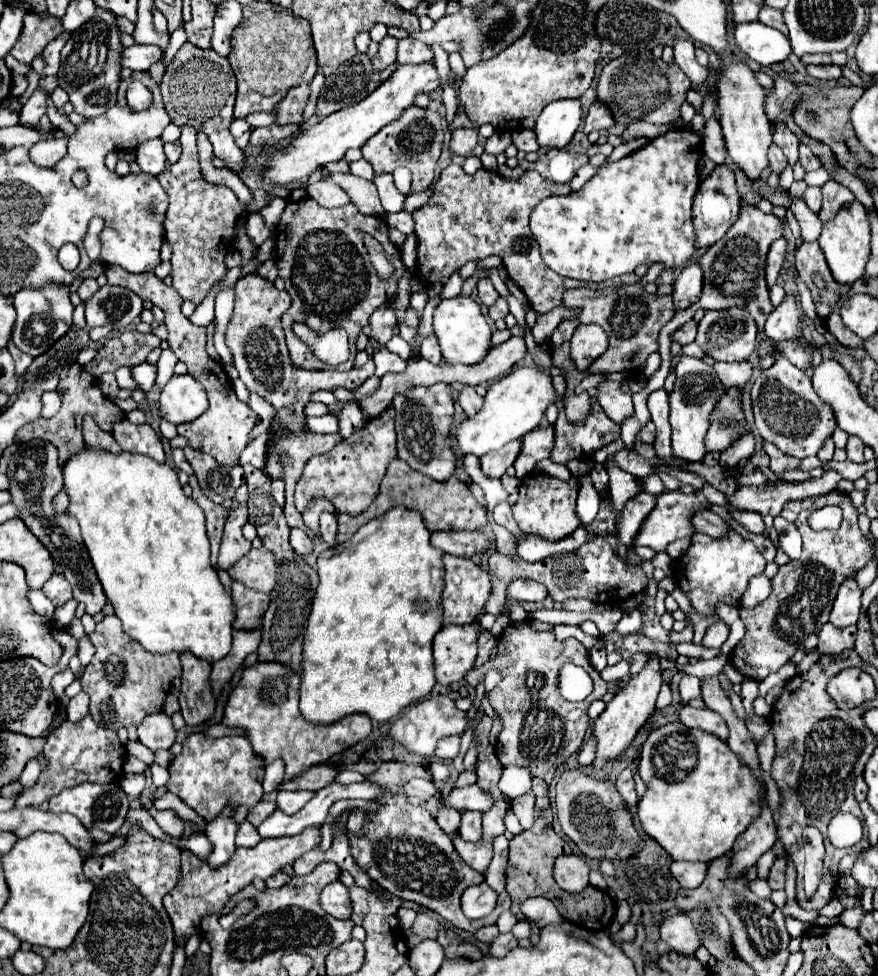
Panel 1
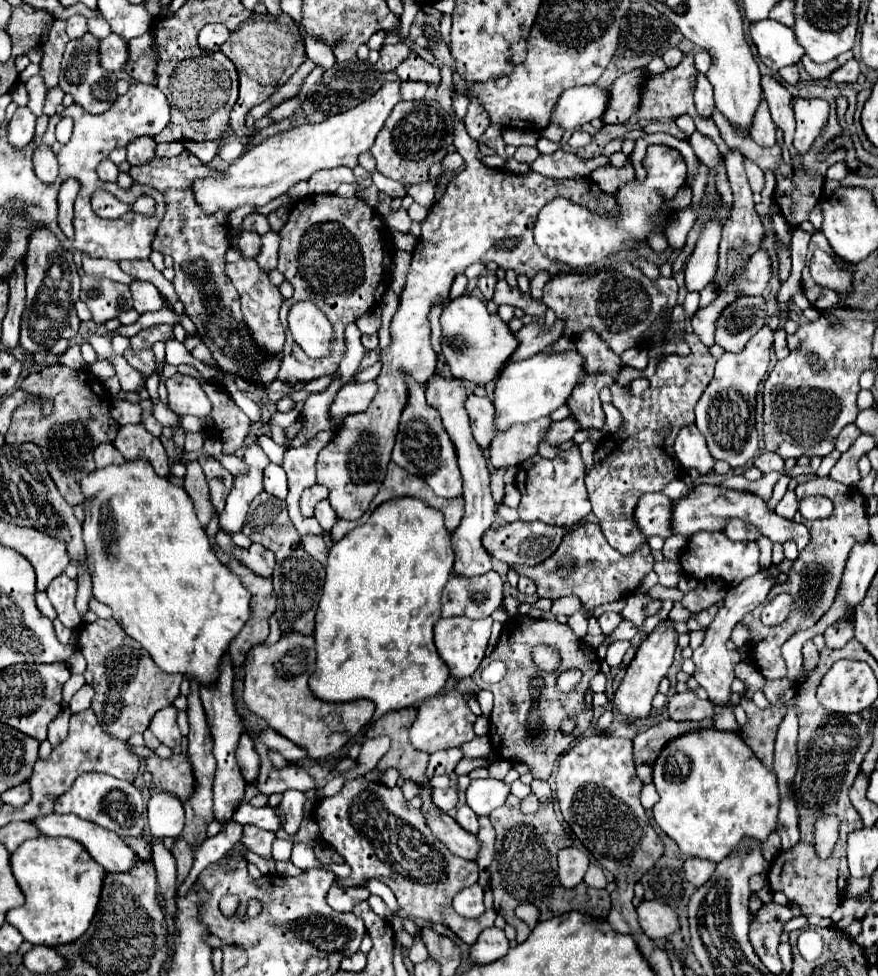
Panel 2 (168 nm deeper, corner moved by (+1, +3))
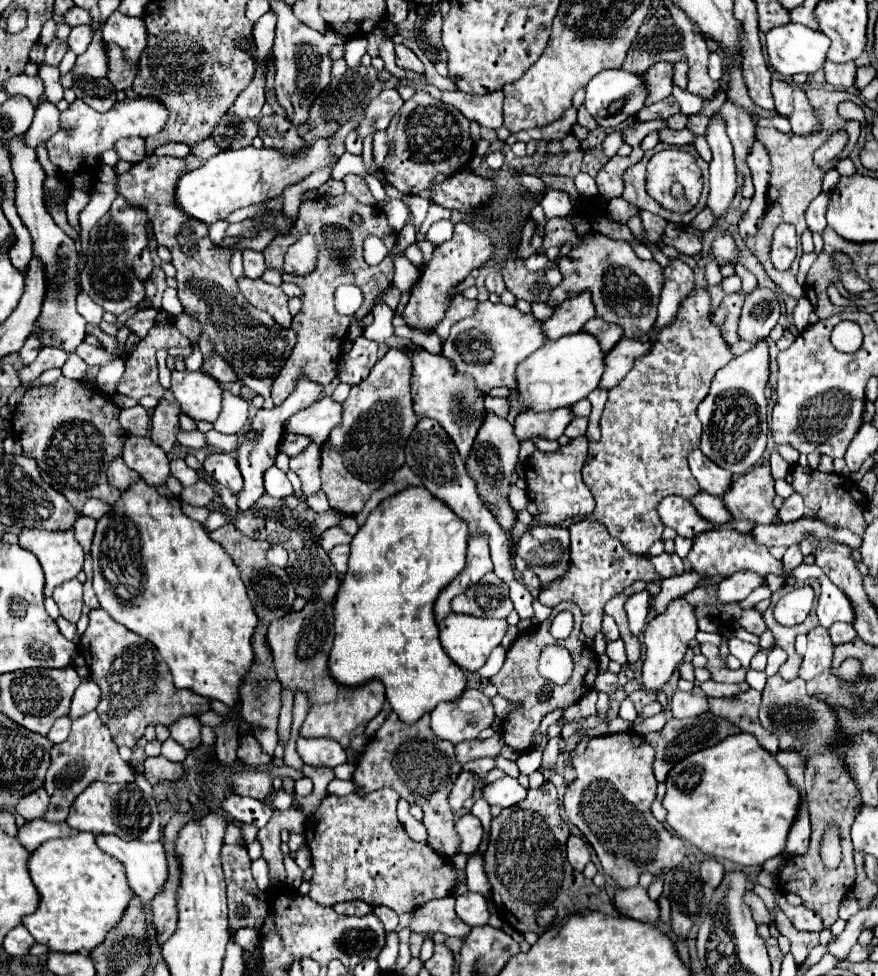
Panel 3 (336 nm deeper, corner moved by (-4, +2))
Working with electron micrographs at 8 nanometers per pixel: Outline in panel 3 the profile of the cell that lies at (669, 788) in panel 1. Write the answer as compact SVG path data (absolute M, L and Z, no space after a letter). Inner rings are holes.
M748 732L732 734L716 746L698 750L680 760L668 772L664 796L664 808L668 810L666 822L680 838L692 842L712 858L730 860L738 866L762 866L768 858L774 858L784 850L790 824L798 812L798 802L800 794L790 786L786 772Z

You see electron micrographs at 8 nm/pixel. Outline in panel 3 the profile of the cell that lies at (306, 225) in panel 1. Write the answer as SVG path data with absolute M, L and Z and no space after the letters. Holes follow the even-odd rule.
M344 194L344 196L318 196L314 200L302 202L300 204L300 214L296 224L292 226L292 230L284 236L278 236L270 242L270 246L264 250L264 258L266 258L266 266L268 268L278 268L284 262L284 254L288 250L290 244L294 244L302 234L312 234L316 240L316 248L318 248L318 260L316 260L316 268L314 272L306 274L306 276L294 276L284 272L282 280L286 282L294 282L296 286L302 288L302 310L294 316L292 320L292 330L298 336L298 342L292 350L292 354L288 356L282 372L278 374L278 378L272 384L272 398L274 404L282 404L288 394L296 388L296 382L300 378L308 378L310 382L328 386L336 376L338 376L338 364L342 358L342 346L346 340L346 330L350 324L350 316L342 316L336 312L334 308L334 290L338 286L342 286L342 282L346 284L356 284L360 286L362 294L364 294L364 302L356 312L356 318L364 318L366 314L370 314L374 300L392 284L392 260L386 256L378 266L368 266L364 262L362 256L362 244L364 238L368 238L370 234L378 236L388 250L392 250L394 242L396 242L396 232L390 228L386 214L382 212L382 208L378 206L364 206L360 204L352 194ZM358 212L362 222L356 224L352 222L350 214Z

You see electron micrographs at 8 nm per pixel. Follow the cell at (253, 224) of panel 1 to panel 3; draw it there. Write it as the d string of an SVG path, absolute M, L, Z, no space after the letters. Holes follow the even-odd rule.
M246 248L246 250L242 250L242 256L244 256L244 274L248 278L260 278L264 274L264 270L266 270L264 254Z

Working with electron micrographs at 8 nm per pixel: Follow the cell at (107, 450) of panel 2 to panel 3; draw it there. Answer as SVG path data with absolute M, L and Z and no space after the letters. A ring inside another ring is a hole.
M114 458L114 460L110 462L106 474L108 474L108 482L110 482L112 486L116 486L118 490L124 490L124 486L128 486L128 484L132 484L134 480L140 478L134 470L130 470L128 466L124 466L124 460L122 460L122 458Z

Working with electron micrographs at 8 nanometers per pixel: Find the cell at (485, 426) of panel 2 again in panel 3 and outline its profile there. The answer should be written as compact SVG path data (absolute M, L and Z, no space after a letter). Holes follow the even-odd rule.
M486 412L484 422L476 436L476 446L472 446L466 462L468 474L476 480L480 498L484 502L490 502L492 514L504 530L512 530L516 524L516 514L508 506L508 486L510 486L510 476L514 472L514 466L518 462L518 448L520 448L520 442L514 436L514 426L506 418L494 412Z

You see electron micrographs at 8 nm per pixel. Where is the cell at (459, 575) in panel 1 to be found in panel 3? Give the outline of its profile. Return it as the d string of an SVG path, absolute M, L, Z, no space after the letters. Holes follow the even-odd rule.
M494 572L486 574L480 582L472 584L464 594L452 600L452 612L480 618L506 618L512 608L508 586Z

